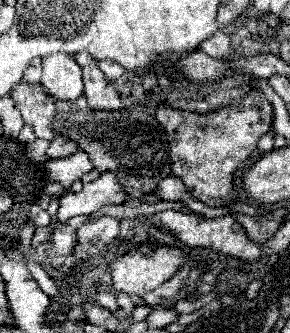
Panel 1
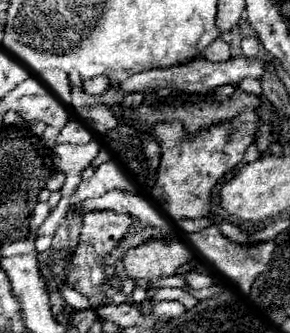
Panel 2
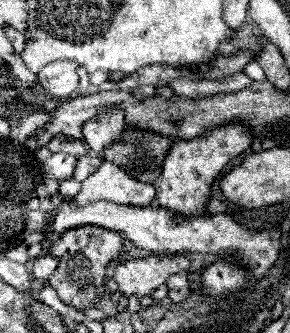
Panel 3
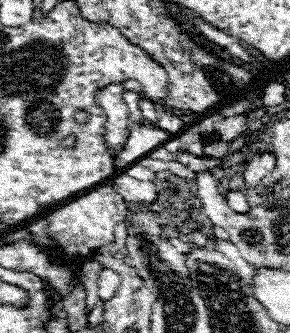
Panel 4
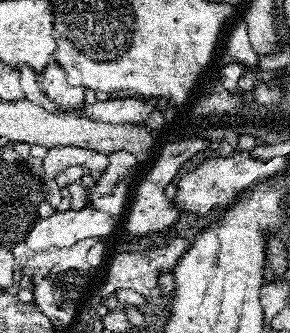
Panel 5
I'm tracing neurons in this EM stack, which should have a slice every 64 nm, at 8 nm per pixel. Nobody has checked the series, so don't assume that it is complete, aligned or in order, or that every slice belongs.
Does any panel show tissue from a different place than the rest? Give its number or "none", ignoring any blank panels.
4

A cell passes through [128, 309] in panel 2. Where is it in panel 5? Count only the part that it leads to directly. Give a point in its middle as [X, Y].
[117, 322]

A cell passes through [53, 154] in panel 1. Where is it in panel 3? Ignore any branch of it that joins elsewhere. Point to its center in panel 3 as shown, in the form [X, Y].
[63, 144]

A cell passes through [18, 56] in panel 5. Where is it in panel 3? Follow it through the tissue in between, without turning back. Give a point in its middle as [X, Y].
[5, 10]

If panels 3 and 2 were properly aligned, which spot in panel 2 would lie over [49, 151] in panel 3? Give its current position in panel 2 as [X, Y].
[59, 140]

